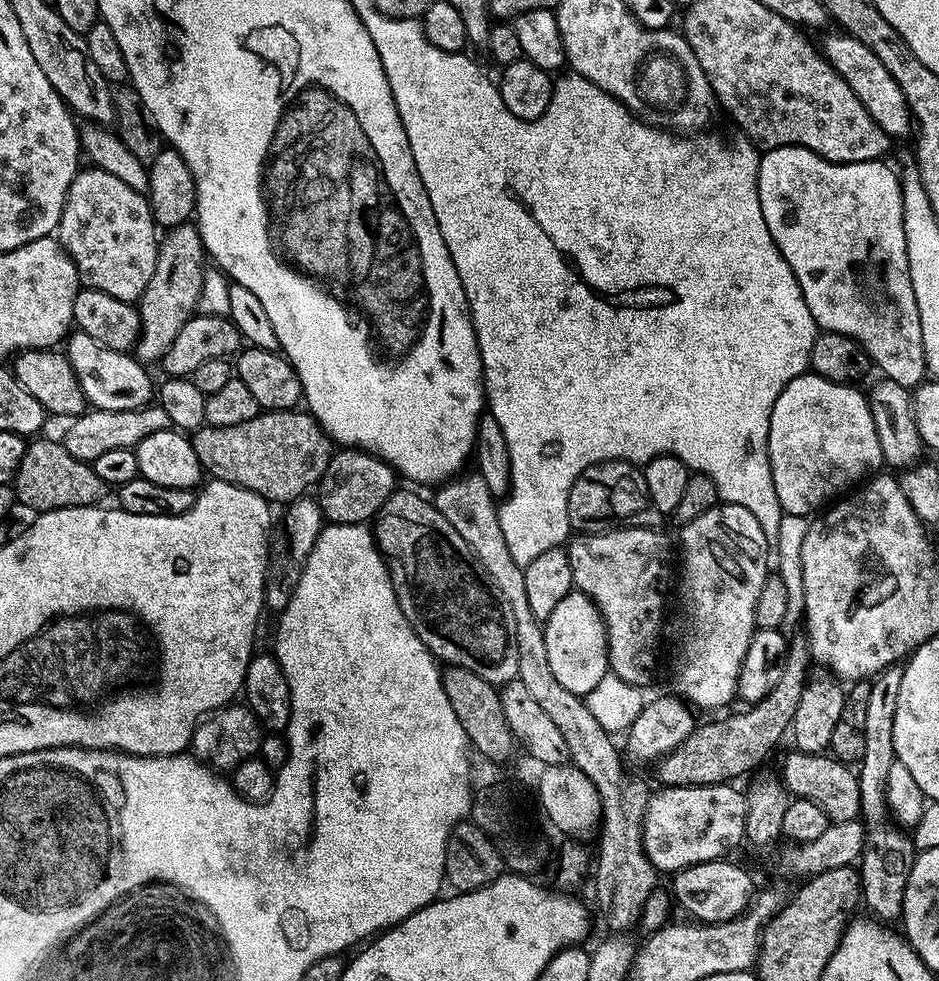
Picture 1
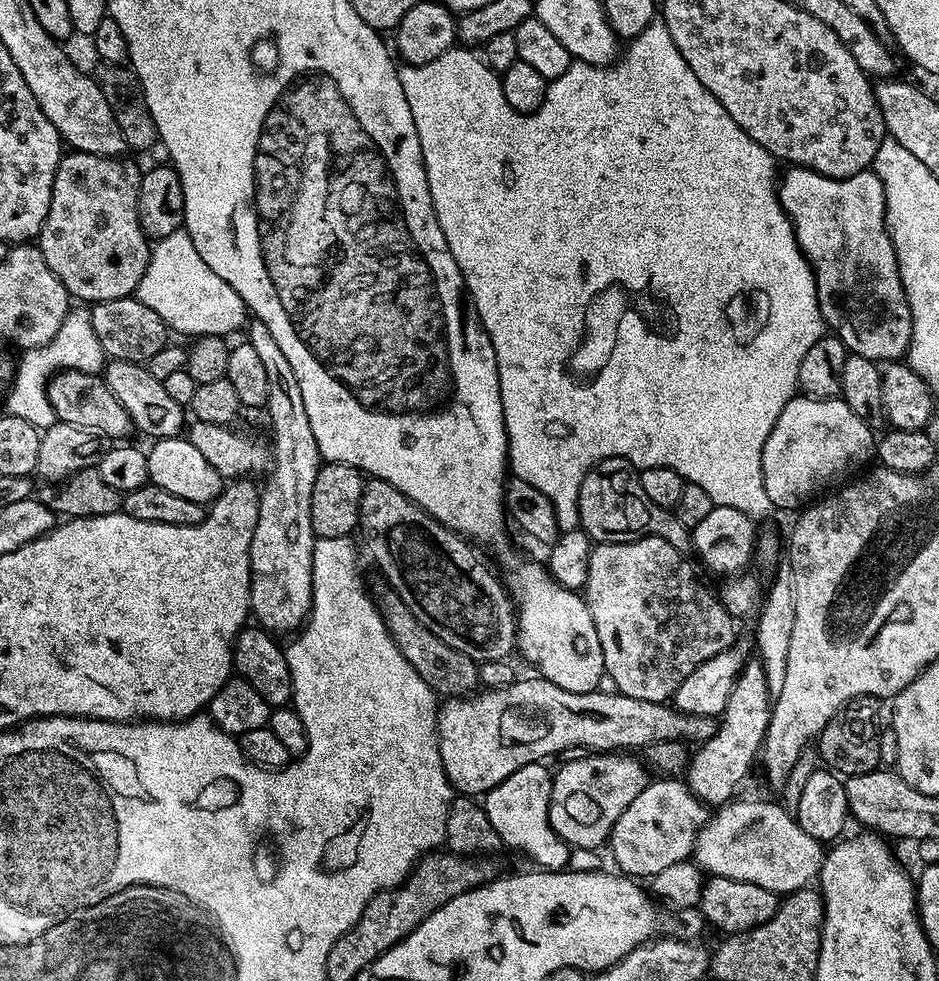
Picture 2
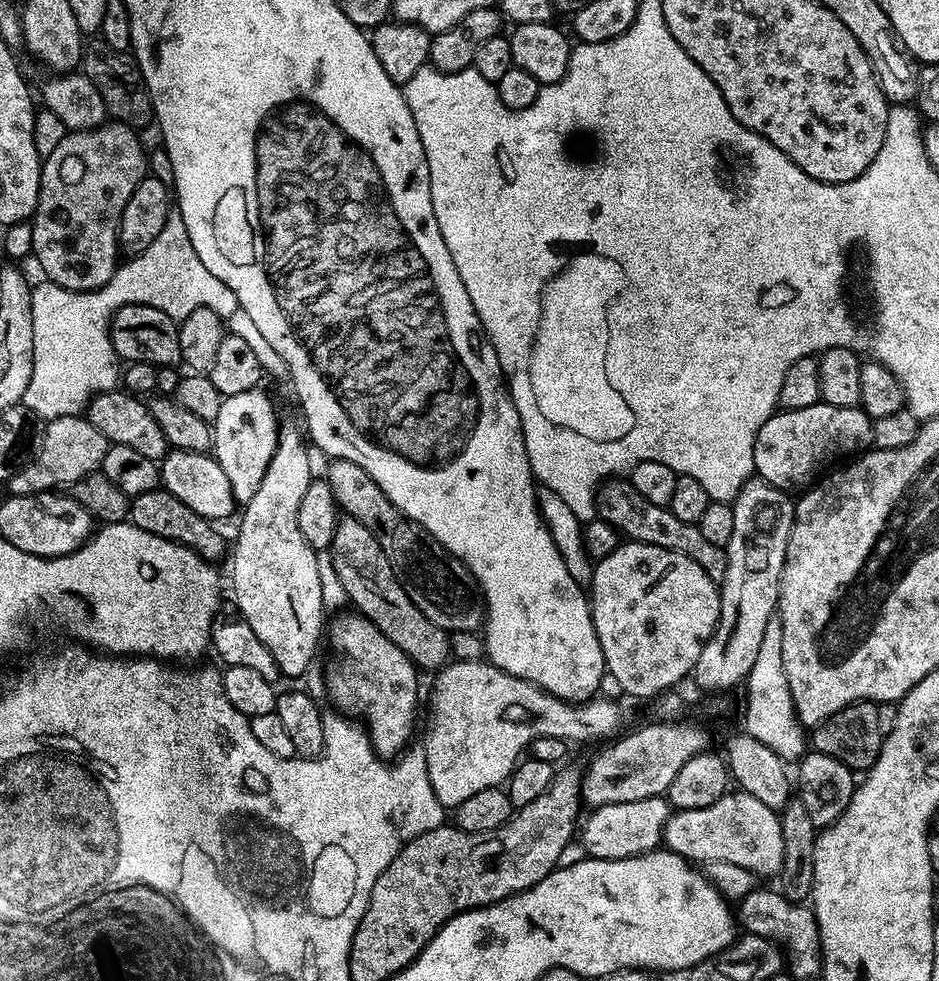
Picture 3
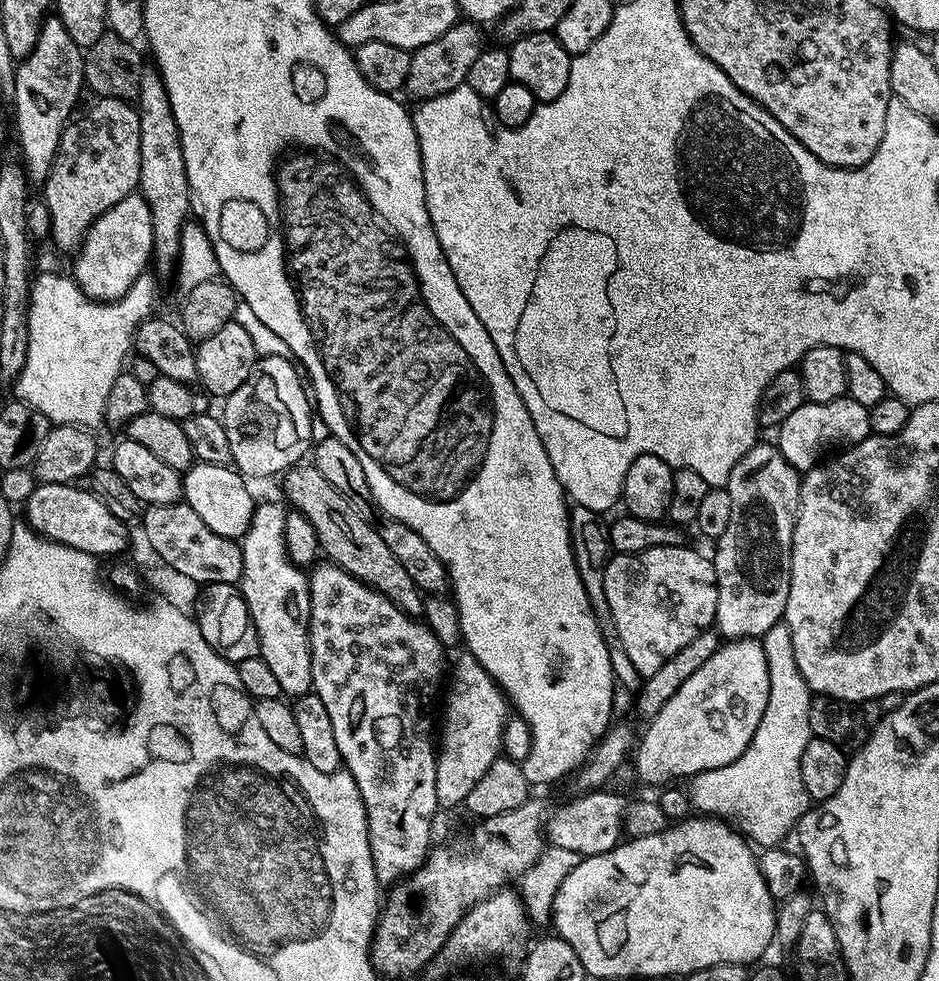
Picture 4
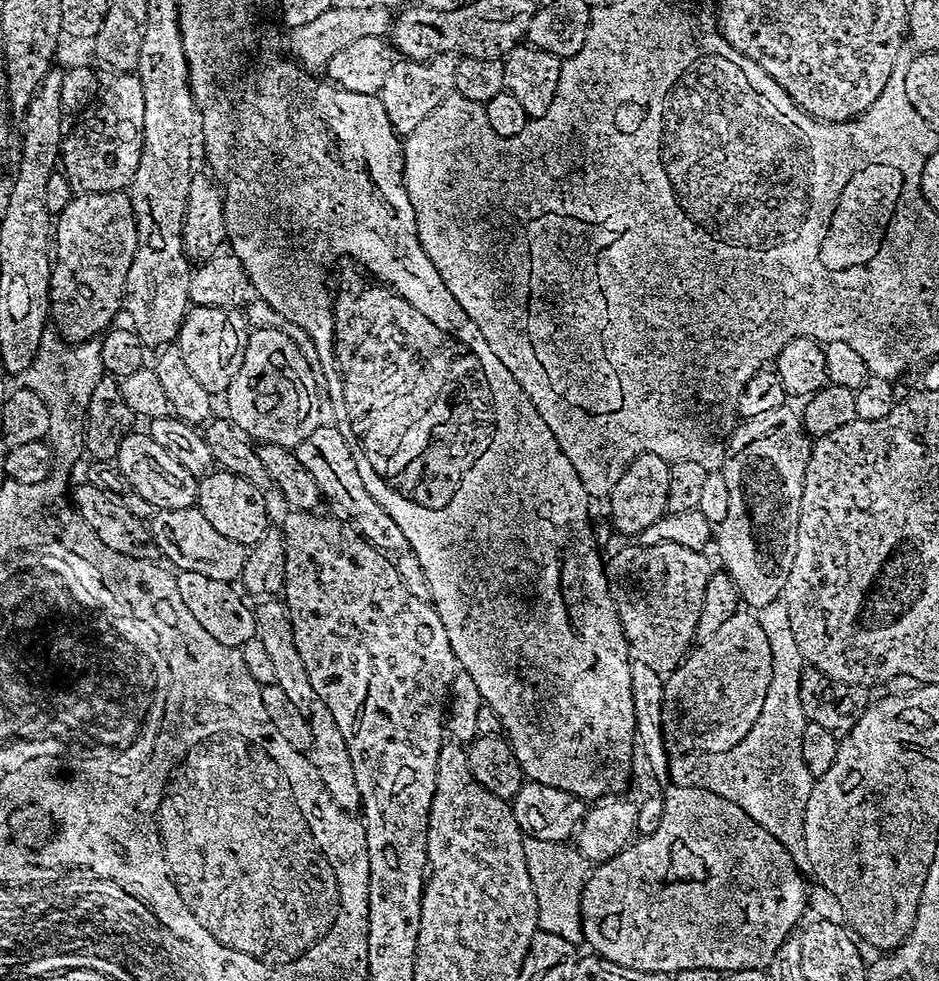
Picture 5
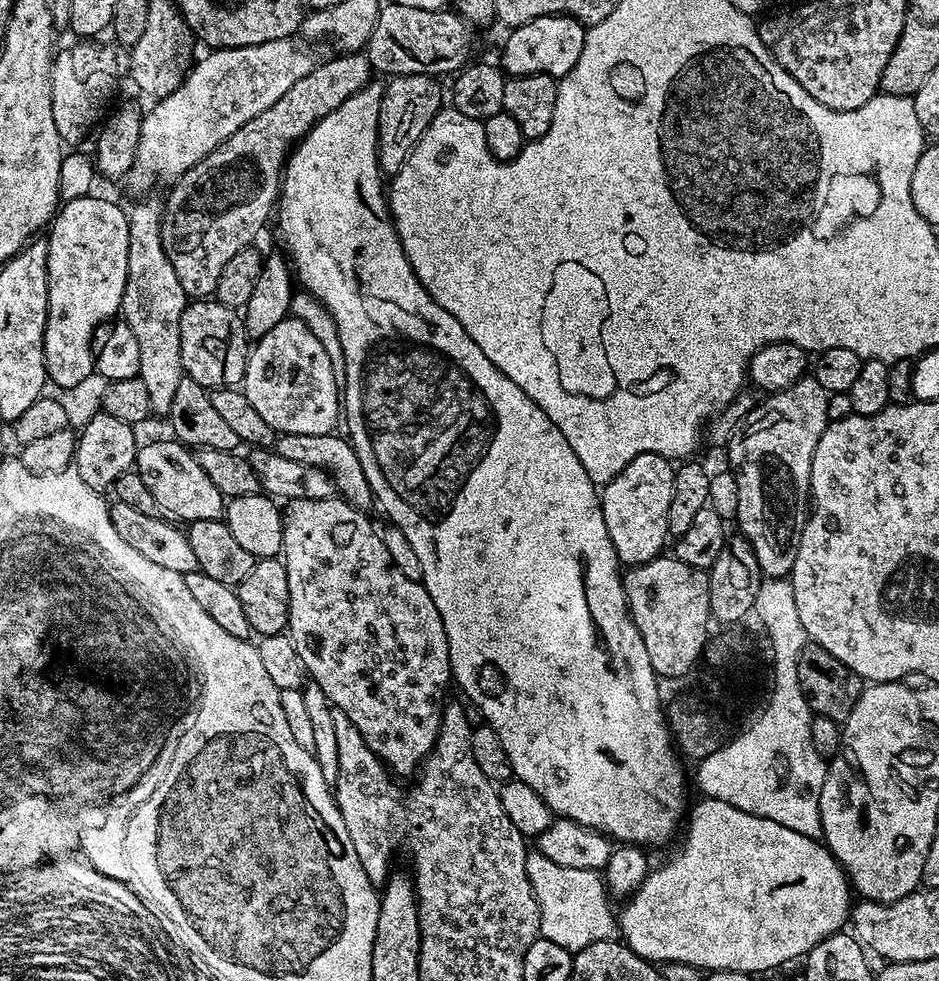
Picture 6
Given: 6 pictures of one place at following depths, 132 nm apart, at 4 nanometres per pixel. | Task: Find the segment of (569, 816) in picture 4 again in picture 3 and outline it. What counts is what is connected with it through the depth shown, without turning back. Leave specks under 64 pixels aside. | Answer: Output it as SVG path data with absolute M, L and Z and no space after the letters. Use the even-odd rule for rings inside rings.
M663 795L642 801L614 802L593 807L582 824L582 843L593 860L621 860L653 851L661 843L664 824L670 815L670 805Z

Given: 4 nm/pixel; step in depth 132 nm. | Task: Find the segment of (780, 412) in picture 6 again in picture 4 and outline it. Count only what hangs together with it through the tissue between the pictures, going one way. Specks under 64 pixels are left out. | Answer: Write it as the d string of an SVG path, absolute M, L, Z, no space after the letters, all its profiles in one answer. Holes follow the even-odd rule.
M757 442L750 451L738 462L738 466L734 466L734 470L730 470L730 478L726 485L730 494L730 526L726 526L726 530L715 541L716 556L711 557L712 565L716 571L716 585L718 586L718 610L716 611L715 627L718 629L719 635L725 641L763 638L766 630L770 630L770 626L781 623L786 610L786 598L790 598L790 570L792 569L792 543L794 542L794 526L796 525L796 515L800 509L800 482L802 476L797 472L794 466L790 466L786 462L786 458L781 454L779 447L775 443L764 444Z

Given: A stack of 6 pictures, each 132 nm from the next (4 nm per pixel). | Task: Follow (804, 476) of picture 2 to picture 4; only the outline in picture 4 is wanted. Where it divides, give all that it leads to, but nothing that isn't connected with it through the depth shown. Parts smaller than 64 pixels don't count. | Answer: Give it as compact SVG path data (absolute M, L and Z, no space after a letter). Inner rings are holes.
M845 394L834 402L821 404L805 402L802 406L798 406L798 410L794 410L794 414L790 414L790 418L786 418L786 422L780 424L778 435L780 435L778 447L786 462L803 474L808 469L815 468L829 454L853 448L867 436L873 435L873 431L868 408L862 406L862 402L854 402L851 396Z

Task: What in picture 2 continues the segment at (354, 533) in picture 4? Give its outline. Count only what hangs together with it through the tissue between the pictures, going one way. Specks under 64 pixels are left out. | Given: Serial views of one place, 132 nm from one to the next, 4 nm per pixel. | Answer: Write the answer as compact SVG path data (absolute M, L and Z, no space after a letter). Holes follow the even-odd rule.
M376 578L373 584L371 581L370 588L380 609L380 616L388 625L388 633L394 638L398 650L402 650L406 662L410 662L410 666L418 670L418 678L422 678L422 682L426 682L426 686L430 686L437 697L466 696L477 691L480 684L480 669L477 661L454 650L454 646L442 642L438 634L430 634L430 630L426 630L426 626L418 622L414 614L410 614L410 606L406 606L406 602L402 602L400 595L394 589L387 587L383 579Z

